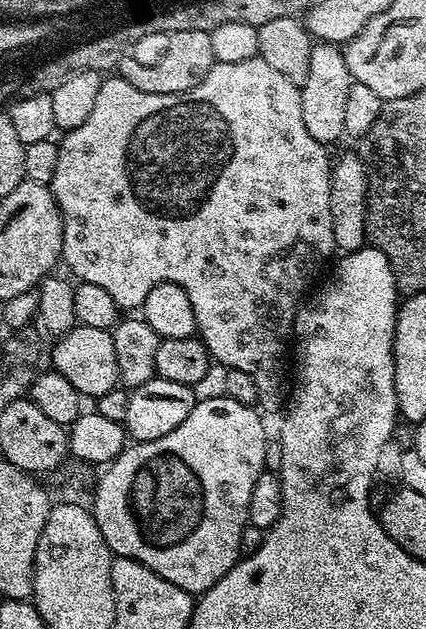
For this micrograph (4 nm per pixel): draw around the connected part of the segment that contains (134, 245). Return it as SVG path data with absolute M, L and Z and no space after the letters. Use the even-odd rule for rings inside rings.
M258 55L244 62L215 62L212 70L208 70L206 77L195 88L176 94L148 94L144 90L136 90L136 86L114 74L103 79L100 94L96 94L96 102L92 106L92 114L88 114L81 126L76 126L61 138L63 140L58 144L56 174L48 187L62 212L61 263L70 267L69 275L78 276L74 278L83 284L100 286L112 294L122 310L141 309L148 290L158 284L180 286L188 294L188 302L192 302L197 335L205 342L211 357L227 370L244 370L244 374L256 382L257 407L263 413L274 412L278 407L281 409L284 404L281 368L282 359L286 356L285 336L291 335L294 318L307 295L306 287L321 274L326 259L336 252L330 209L332 156L326 153L329 152L327 145L316 142L316 138L304 130L299 85L288 82L284 74L279 74L273 66L268 66L268 62L261 60Z

